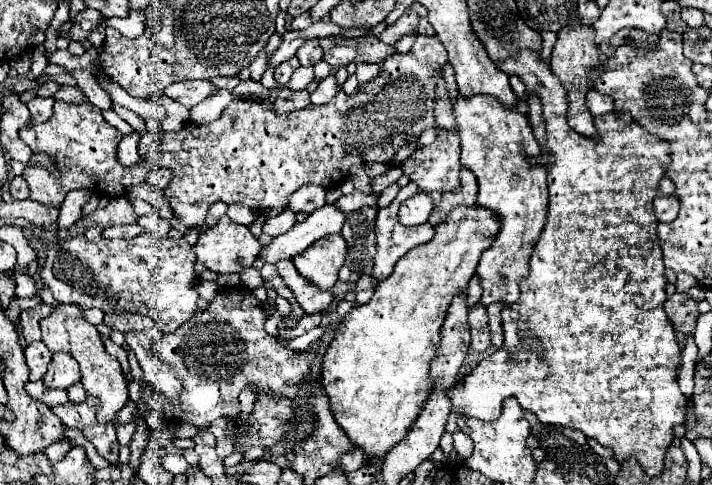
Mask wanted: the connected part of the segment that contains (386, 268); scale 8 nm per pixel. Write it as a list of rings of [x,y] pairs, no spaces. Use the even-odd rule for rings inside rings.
[[[410,182],[408,186],[400,188],[398,196],[394,198],[394,202],[392,202],[388,208],[380,208],[380,212],[378,212],[378,218],[376,218],[376,258],[374,258],[374,270],[372,270],[372,274],[370,274],[376,282],[382,282],[384,278],[388,278],[388,276],[392,274],[392,270],[394,270],[394,264],[396,264],[408,250],[412,250],[414,246],[420,246],[420,244],[428,242],[428,240],[434,236],[434,228],[428,226],[428,222],[426,222],[426,224],[420,224],[420,226],[410,226],[410,228],[408,228],[408,226],[400,224],[400,220],[398,220],[398,208],[400,208],[400,204],[402,204],[406,198],[414,196],[416,192],[418,192],[418,186],[416,186],[414,182]]]

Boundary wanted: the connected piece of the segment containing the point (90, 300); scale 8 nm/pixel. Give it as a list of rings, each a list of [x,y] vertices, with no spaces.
[[[74,234],[68,240],[60,240],[46,250],[46,268],[42,268],[40,278],[52,290],[60,304],[78,304],[80,308],[100,308],[102,312],[132,312],[148,316],[164,334],[180,328],[198,310],[198,278],[196,278],[196,256],[192,246],[182,240],[170,240],[168,236],[142,234],[130,240],[106,240],[96,238],[88,242],[84,234]]]

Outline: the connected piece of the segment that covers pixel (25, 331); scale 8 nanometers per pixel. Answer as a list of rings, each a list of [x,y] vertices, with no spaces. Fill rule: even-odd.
[[[38,304],[36,308],[28,308],[28,310],[22,310],[20,314],[20,332],[24,336],[24,340],[30,344],[32,340],[40,340],[42,334],[40,334],[40,320],[46,318],[50,314],[50,306],[46,304]]]

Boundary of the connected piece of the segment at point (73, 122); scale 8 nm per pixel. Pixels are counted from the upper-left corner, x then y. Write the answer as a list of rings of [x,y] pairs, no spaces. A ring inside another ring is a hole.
[[[56,100],[54,114],[44,124],[34,124],[32,128],[22,128],[20,138],[32,148],[32,152],[46,152],[58,166],[58,178],[54,178],[44,168],[26,168],[24,180],[30,188],[30,200],[60,208],[62,200],[70,190],[92,190],[94,194],[120,196],[126,188],[136,184],[136,166],[120,166],[116,160],[116,146],[120,142],[120,132],[112,128],[104,118],[100,108],[92,104],[66,104]]]

